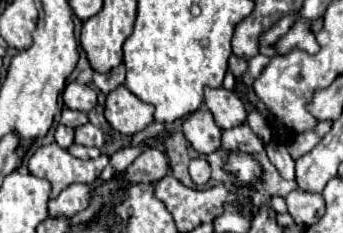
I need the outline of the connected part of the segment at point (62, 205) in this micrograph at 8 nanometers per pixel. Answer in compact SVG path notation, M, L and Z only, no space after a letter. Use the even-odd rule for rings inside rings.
M100 179L94 185L70 185L68 189L64 189L58 197L50 199L48 203L48 213L50 217L72 217L74 213L82 211L84 207L88 207L88 195L92 191L92 187L100 185Z

